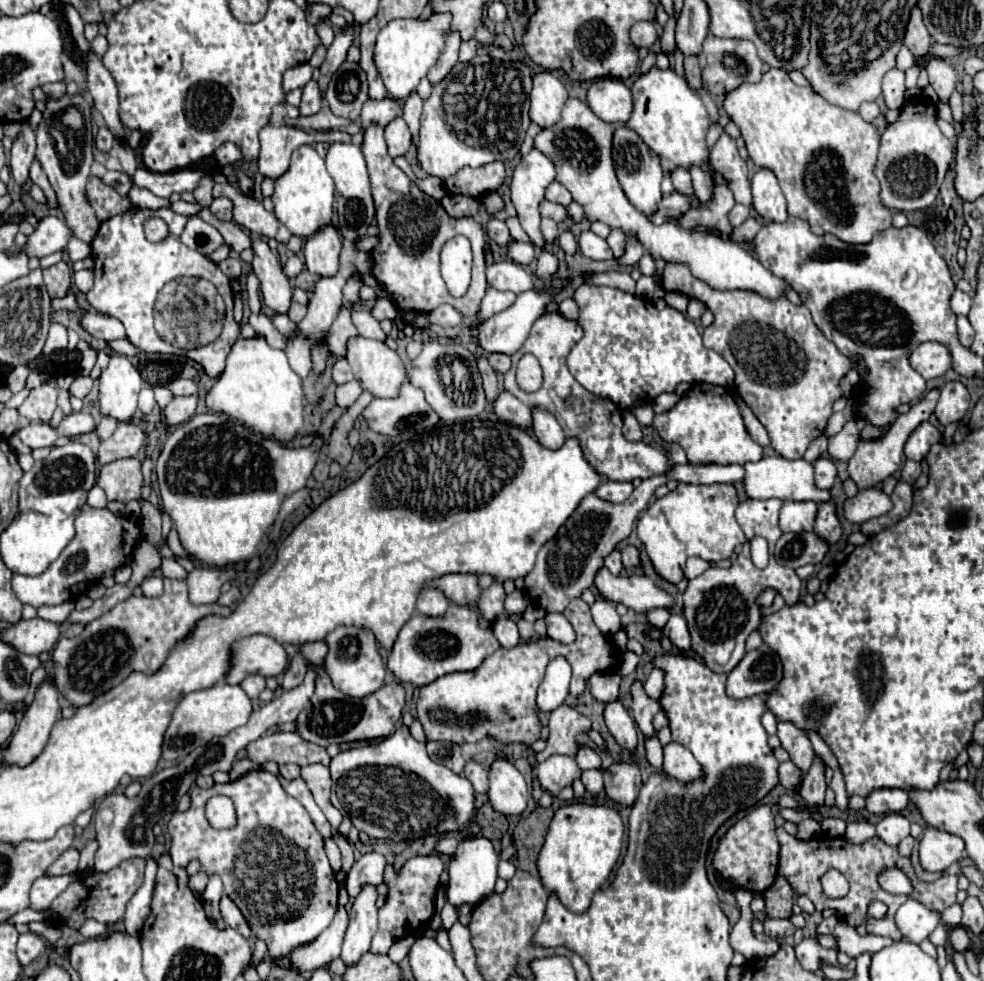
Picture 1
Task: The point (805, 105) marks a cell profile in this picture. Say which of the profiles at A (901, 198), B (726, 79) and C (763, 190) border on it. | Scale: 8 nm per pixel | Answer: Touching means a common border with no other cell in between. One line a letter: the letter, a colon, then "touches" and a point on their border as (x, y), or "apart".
A: touches (878, 178)
B: touches (743, 83)
C: touches (779, 185)

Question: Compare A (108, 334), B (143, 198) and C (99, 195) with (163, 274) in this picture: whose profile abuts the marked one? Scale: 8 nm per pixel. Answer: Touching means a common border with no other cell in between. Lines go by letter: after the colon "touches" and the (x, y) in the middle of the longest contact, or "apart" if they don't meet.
A: touches (113, 318)
B: touches (153, 209)
C: touches (118, 215)

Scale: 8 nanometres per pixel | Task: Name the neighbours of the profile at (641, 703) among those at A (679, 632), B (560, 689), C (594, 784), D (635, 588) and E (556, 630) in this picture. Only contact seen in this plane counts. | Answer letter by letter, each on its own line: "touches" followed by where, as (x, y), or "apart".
A: apart
B: apart
C: apart
D: apart
E: apart

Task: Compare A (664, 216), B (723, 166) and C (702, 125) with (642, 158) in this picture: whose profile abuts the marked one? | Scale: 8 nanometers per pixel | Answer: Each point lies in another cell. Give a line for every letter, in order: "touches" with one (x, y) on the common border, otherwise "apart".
A: touches (656, 207)
B: apart
C: touches (647, 145)

